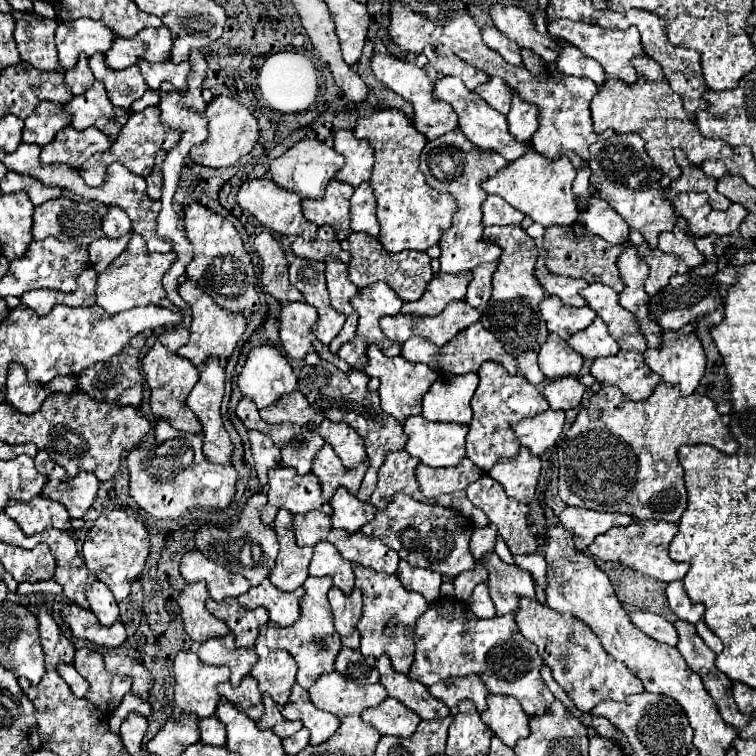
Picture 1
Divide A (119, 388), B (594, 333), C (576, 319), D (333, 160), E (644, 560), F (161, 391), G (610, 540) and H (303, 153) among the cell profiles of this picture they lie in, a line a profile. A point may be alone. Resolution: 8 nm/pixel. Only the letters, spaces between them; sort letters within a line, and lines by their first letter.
A
B
C
D H
E G
F

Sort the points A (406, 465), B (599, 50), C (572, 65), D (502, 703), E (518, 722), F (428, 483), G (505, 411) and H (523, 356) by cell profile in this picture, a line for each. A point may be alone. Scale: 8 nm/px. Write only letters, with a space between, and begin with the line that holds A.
A
B
C
D E
F
G
H

